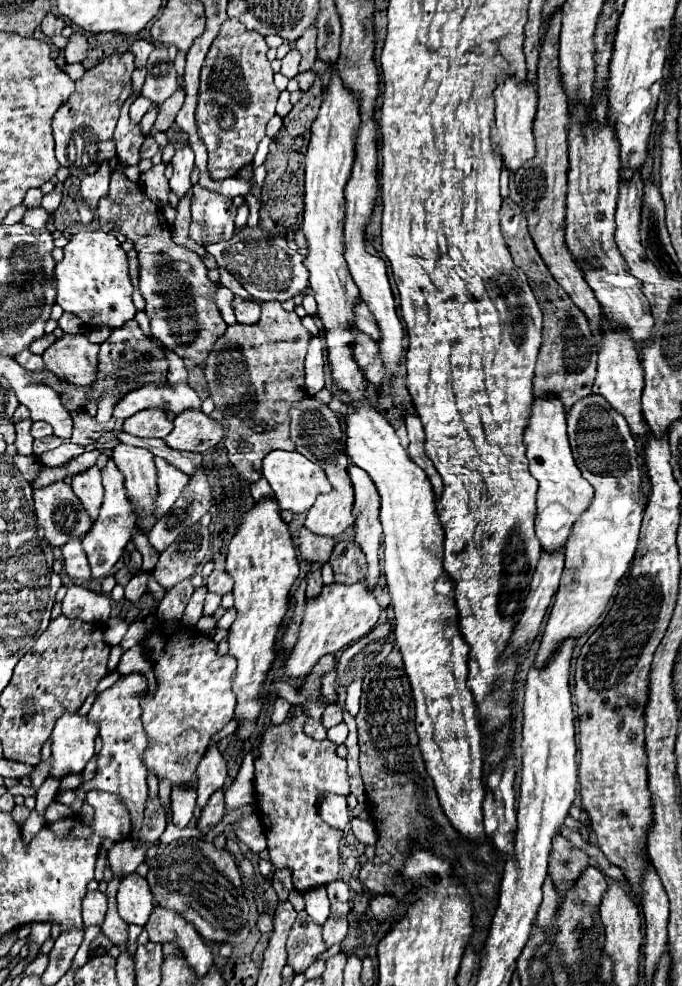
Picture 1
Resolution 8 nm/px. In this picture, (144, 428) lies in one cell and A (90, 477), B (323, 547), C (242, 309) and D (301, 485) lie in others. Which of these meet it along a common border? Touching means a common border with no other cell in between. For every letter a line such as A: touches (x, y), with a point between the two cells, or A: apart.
A: apart
B: apart
C: apart
D: apart

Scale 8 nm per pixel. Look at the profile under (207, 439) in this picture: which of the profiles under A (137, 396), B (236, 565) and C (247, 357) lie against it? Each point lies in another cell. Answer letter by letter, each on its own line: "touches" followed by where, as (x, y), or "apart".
A: touches (187, 409)
B: apart
C: touches (224, 431)

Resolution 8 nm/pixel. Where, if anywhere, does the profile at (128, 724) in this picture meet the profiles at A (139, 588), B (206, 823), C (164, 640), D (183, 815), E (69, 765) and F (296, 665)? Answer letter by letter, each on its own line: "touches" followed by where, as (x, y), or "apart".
A: apart
B: apart
C: touches (145, 733)
D: apart
E: touches (94, 721)
F: apart

